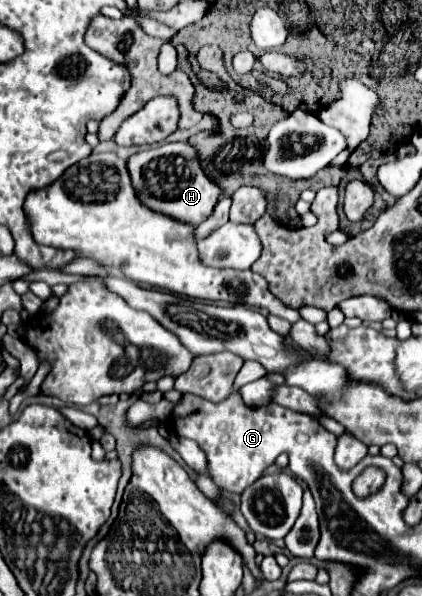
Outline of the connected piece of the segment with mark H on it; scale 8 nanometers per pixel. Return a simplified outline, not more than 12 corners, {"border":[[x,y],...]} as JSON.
{"border":[[190,142],[128,158],[138,198],[188,224],[206,220],[222,188]]}

